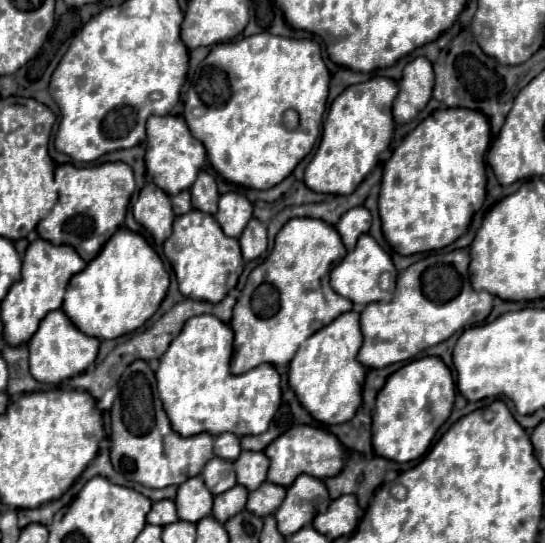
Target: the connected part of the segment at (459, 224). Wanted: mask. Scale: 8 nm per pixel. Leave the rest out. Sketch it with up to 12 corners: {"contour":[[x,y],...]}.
{"contour":[[439,109],[383,165],[399,255],[457,241],[485,201],[489,121]]}

